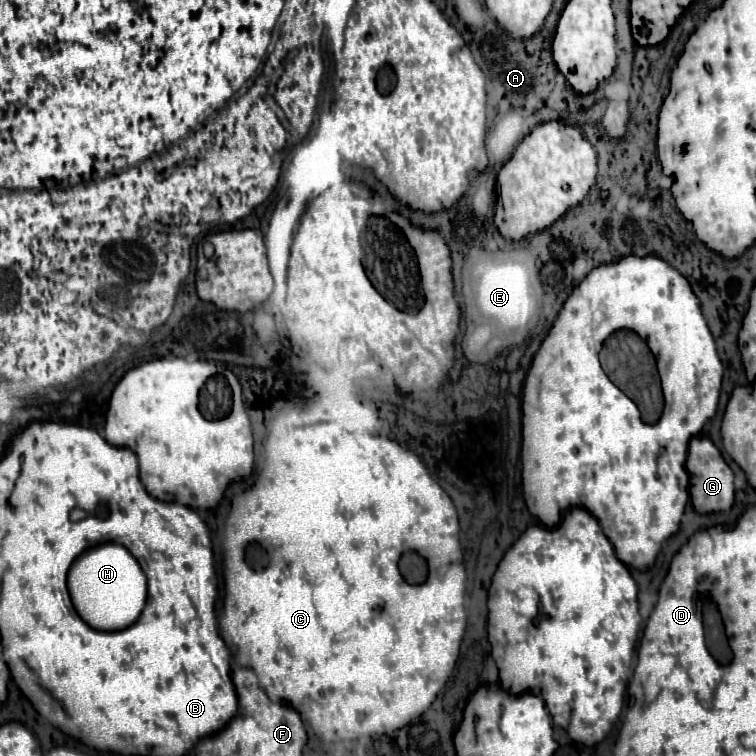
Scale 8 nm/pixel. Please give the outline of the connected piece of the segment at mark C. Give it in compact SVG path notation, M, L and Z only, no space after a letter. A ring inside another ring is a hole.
M316 423L308 427L298 427L290 431L270 431L264 447L264 469L256 479L254 487L234 497L234 509L226 521L224 531L224 577L226 577L226 597L223 600L221 624L222 638L230 649L235 666L252 669L266 691L274 701L290 703L312 727L312 731L322 741L344 741L356 739L360 735L384 733L388 725L404 727L412 719L420 717L430 709L440 689L446 685L448 677L454 671L460 643L466 629L464 615L464 589L466 575L462 565L460 537L458 537L458 515L450 497L436 485L428 475L426 467L412 451L400 447L396 441L370 435L332 435L330 423ZM400 549L409 551L400 557Z

